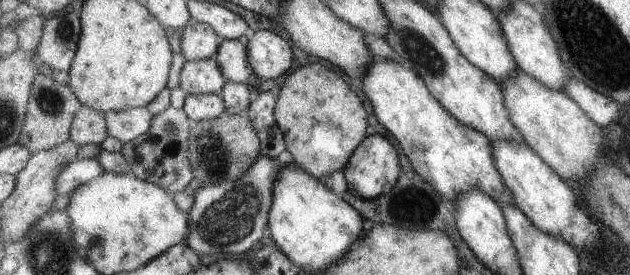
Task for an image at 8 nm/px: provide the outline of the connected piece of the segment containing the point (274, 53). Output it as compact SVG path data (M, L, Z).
M258 30L248 40L249 62L262 79L279 78L293 66L291 44L271 30Z

